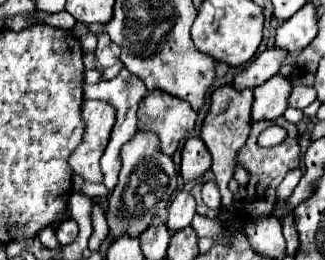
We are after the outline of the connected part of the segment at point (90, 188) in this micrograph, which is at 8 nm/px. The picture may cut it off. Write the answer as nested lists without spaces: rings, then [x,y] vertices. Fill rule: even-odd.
[[[86,183],[84,185],[84,189],[82,189],[82,193],[86,193],[88,197],[98,197],[98,196],[107,196],[111,194],[102,183]]]

